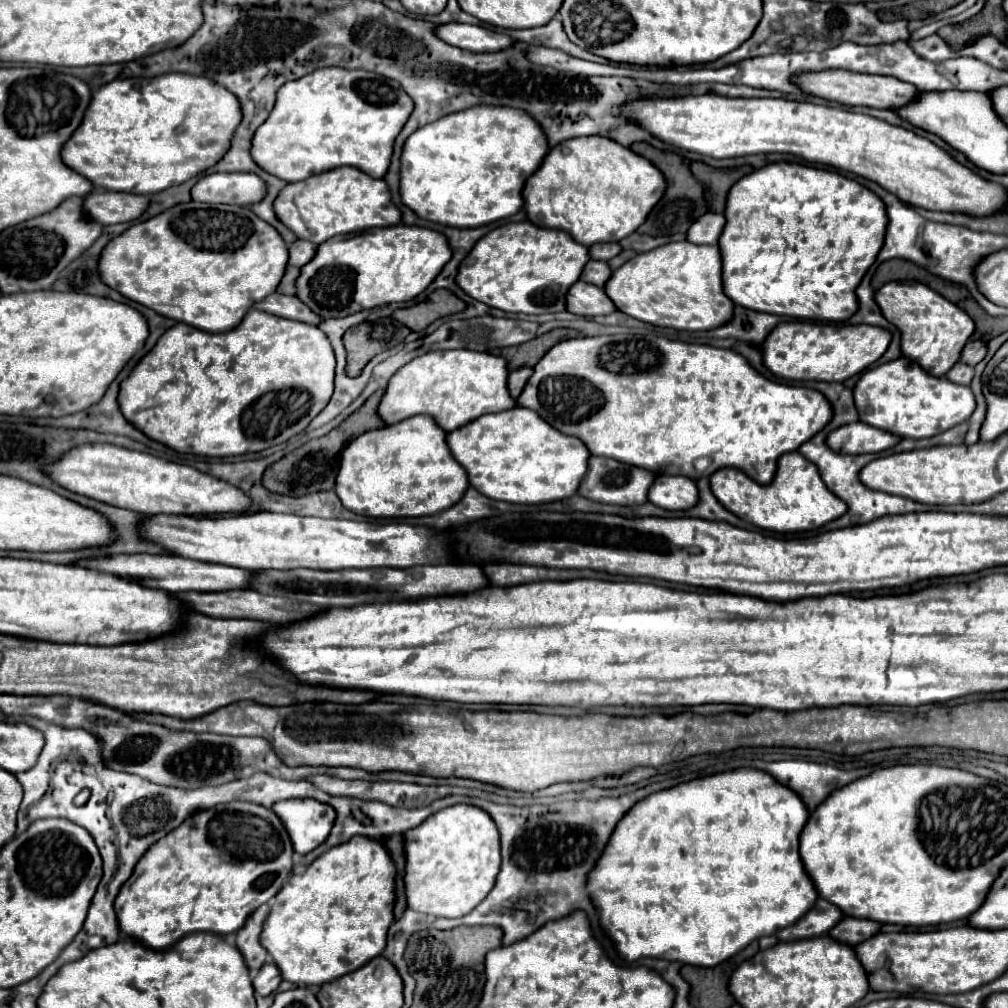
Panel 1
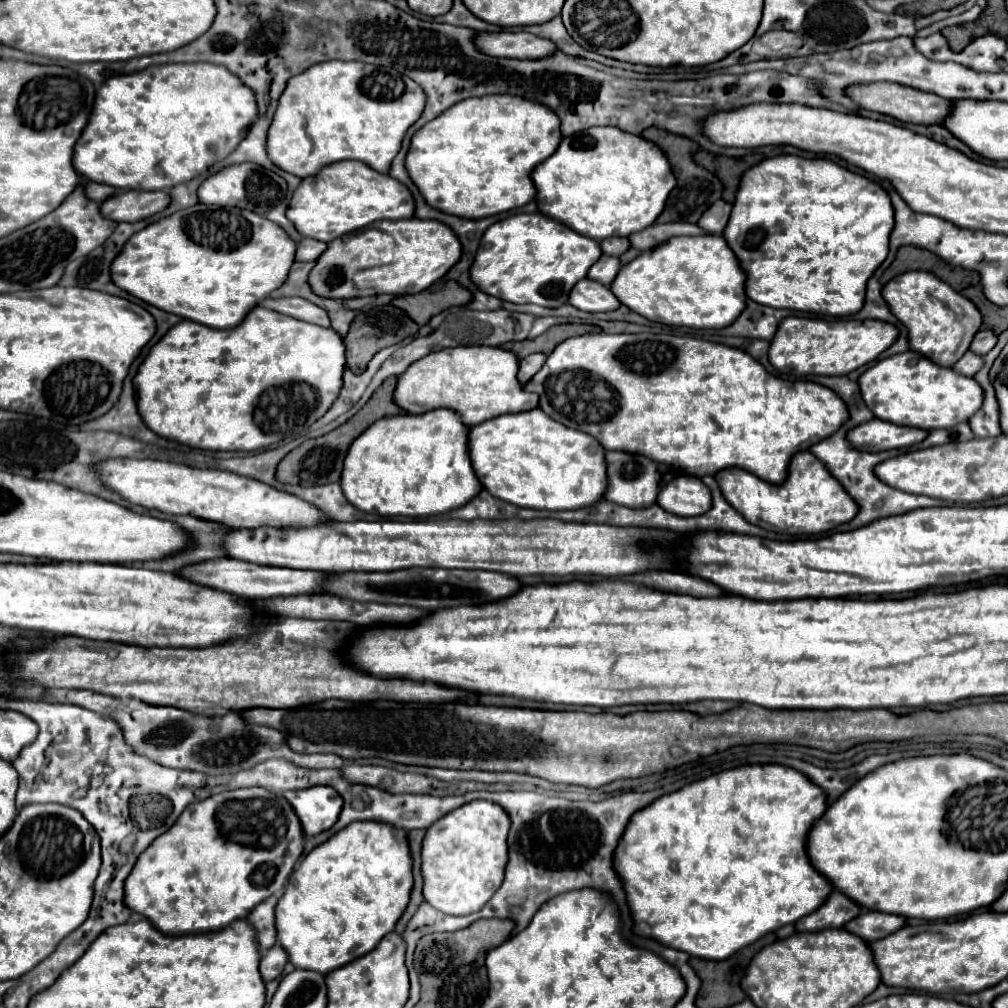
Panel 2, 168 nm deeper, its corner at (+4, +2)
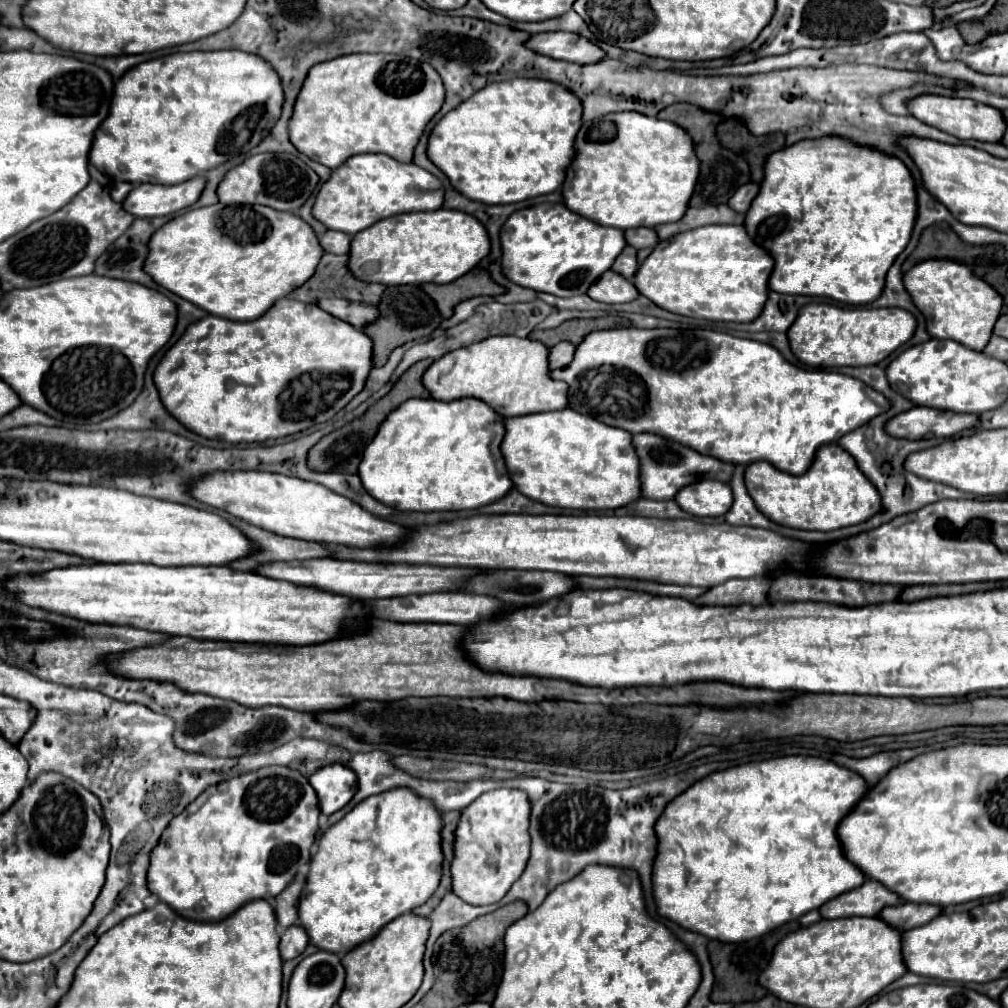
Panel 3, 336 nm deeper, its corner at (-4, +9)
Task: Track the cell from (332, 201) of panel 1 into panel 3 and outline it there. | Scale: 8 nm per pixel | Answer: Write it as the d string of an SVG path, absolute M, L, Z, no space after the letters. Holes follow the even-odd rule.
M358 154L358 156L348 158L340 168L336 168L332 172L330 180L324 182L324 186L320 188L320 192L316 196L316 204L314 204L312 212L326 228L340 230L340 232L354 236L354 234L370 228L378 220L384 220L384 218L390 218L396 214L404 214L404 212L430 212L430 210L442 208L442 204L444 204L444 184L440 182L440 178L436 178L428 170L424 170L416 164L398 162L386 154Z

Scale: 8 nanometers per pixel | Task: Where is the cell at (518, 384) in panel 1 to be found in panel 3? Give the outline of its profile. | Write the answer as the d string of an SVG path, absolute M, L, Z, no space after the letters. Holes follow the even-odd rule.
M560 342L556 346L550 348L550 368L564 368L572 362L574 358L574 352L576 352L576 344L572 342Z

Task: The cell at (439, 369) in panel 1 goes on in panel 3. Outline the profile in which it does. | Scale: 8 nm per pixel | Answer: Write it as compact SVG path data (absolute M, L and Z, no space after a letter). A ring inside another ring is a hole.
M518 336L486 338L436 360L434 366L426 370L426 386L432 392L432 398L438 400L460 400L466 396L480 398L506 418L566 410L568 384L550 378L548 354L550 348L538 340Z

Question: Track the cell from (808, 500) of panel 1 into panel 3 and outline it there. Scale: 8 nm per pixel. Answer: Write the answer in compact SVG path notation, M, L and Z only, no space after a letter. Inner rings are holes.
M838 444L822 446L814 464L802 476L782 472L770 462L754 462L746 470L746 488L764 516L776 524L800 530L838 530L866 522L882 510L882 498L876 486Z

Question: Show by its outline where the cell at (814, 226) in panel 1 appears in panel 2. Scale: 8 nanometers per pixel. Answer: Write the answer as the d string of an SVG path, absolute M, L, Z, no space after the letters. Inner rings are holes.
M776 155L750 167L736 191L724 239L746 273L748 299L774 309L792 309L828 317L848 317L862 309L866 281L888 255L888 235L894 209L888 193L870 179L856 175L830 159Z

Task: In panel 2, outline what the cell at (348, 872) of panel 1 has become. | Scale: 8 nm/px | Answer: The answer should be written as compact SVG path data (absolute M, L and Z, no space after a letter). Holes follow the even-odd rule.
M356 821L312 849L290 875L284 895L276 905L276 941L288 953L288 961L296 969L326 975L370 953L386 933L394 931L396 921L410 901L410 889L412 861L404 831L374 821Z

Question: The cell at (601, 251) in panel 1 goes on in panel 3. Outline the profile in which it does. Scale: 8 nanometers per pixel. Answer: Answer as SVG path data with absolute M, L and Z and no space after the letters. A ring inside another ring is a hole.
M630 228L630 230L626 230L626 240L630 246L640 250L640 248L656 246L660 238L654 228Z

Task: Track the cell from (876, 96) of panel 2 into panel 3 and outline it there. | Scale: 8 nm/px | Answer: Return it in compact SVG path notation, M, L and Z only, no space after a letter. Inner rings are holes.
M924 94L924 96L918 96L916 100L910 102L910 110L918 120L922 120L938 130L944 130L960 140L978 140L978 142L996 142L998 144L998 142L1002 142L1004 132L1006 132L1004 114L1000 110L990 108L990 106L982 106L974 100Z

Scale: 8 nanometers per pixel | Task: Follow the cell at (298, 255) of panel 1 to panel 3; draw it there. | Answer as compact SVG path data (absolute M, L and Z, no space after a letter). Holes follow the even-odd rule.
M328 230L326 234L320 236L320 244L322 244L324 252L334 252L334 254L348 254L350 240L352 238L348 234L334 232L334 230Z

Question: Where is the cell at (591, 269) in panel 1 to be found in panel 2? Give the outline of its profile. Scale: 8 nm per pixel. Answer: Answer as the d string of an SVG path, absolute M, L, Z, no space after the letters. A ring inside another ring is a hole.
M602 255L602 257L590 267L590 271L588 271L588 279L598 281L598 283L610 287L610 283L614 281L618 269L620 269L620 261L618 261L618 257L606 257L606 255Z

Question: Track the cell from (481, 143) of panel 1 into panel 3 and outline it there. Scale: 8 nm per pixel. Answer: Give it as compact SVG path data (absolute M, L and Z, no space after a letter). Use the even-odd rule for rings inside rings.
M514 78L510 82L490 84L458 110L446 114L430 134L428 156L450 178L452 186L478 202L506 204L522 202L558 190L566 178L566 166L572 164L574 140L582 126L582 102L566 86L540 78Z

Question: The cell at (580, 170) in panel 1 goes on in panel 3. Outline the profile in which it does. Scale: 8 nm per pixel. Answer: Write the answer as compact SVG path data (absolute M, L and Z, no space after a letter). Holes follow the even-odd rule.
M616 112L584 122L580 128L576 136L576 158L568 168L562 194L570 210L602 226L614 226L622 230L640 226L652 228L658 224L678 222L686 214L698 174L700 160L694 152L694 142L684 128L674 122L648 118L638 112Z

